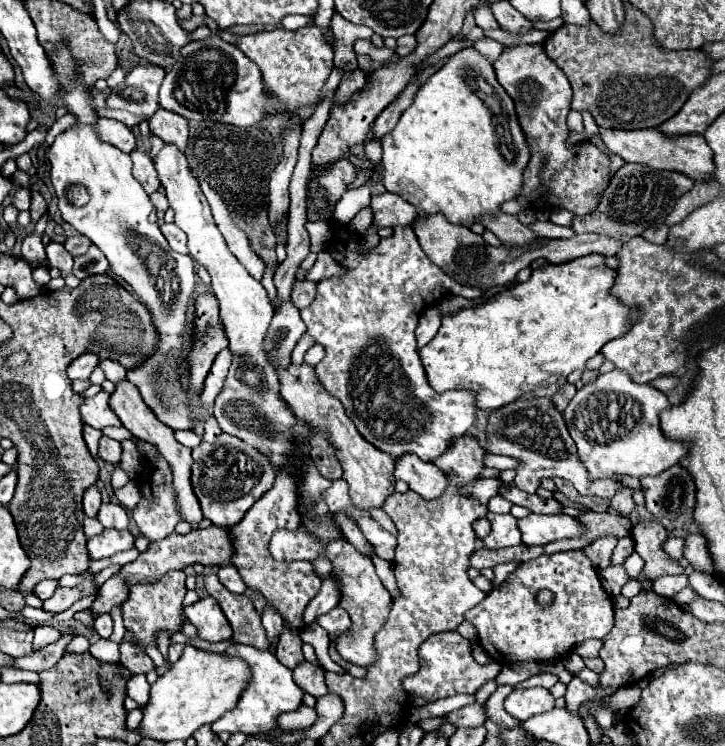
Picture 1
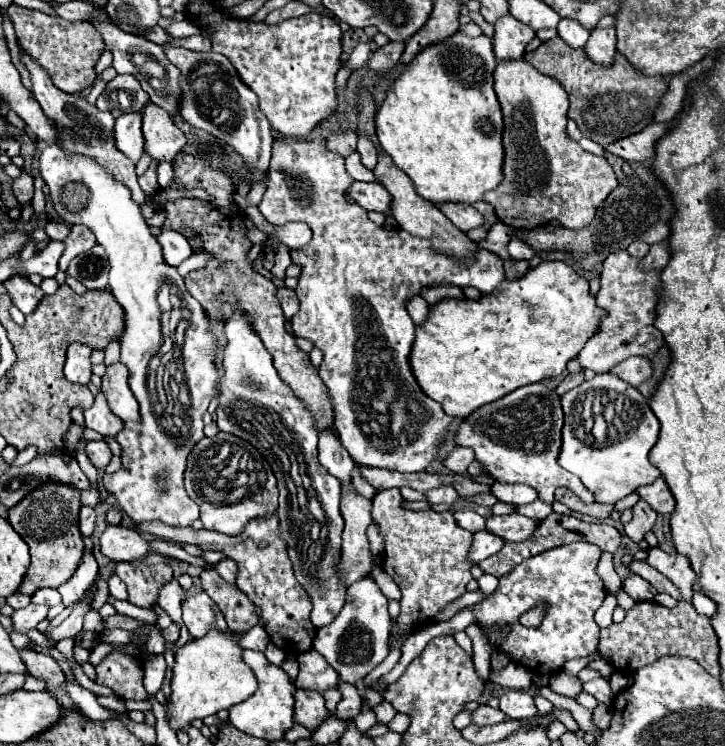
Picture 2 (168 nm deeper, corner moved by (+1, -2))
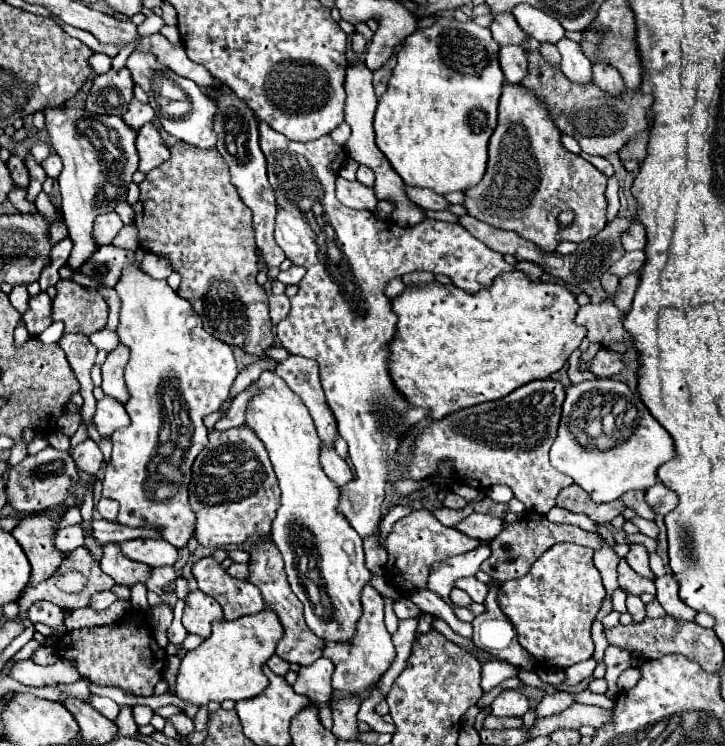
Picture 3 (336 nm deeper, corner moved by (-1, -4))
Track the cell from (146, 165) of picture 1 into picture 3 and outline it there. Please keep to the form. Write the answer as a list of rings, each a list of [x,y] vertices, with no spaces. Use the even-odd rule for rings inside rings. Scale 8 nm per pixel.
[[[134,98],[128,104],[128,112],[122,118],[124,118],[124,122],[128,126],[132,126],[134,130],[140,130],[146,122],[150,122],[154,118],[154,110],[152,110],[150,104],[144,104],[144,102],[140,102],[140,100]]]

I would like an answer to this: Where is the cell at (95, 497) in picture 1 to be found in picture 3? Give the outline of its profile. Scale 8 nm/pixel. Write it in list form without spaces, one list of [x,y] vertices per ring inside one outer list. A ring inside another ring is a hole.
[[[78,524],[74,526],[68,526],[68,528],[62,528],[56,532],[56,540],[54,540],[54,546],[58,548],[58,552],[62,554],[70,554],[72,550],[76,550],[78,546],[84,544],[84,534],[82,534],[82,528]]]

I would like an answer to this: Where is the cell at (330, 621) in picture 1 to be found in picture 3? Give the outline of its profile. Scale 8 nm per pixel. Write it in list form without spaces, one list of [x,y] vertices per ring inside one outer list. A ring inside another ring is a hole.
[[[262,372],[256,380],[260,386],[260,394],[250,400],[246,410],[246,424],[258,434],[258,438],[266,444],[270,454],[274,472],[282,490],[282,504],[272,524],[272,540],[284,558],[284,570],[288,574],[290,588],[304,604],[304,618],[308,628],[326,642],[348,642],[356,634],[356,622],[362,616],[360,594],[362,588],[370,582],[372,574],[364,566],[364,550],[360,536],[350,528],[346,518],[336,512],[338,504],[338,486],[324,474],[318,462],[318,434],[314,428],[314,420],[308,408],[302,404],[300,396],[294,394],[284,380],[280,380],[274,372]]]

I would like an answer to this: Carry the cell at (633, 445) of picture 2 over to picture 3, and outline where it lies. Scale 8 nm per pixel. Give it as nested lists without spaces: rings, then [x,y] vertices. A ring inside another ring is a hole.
[[[594,378],[594,380],[586,380],[580,384],[572,384],[566,390],[566,400],[564,400],[564,410],[562,410],[562,418],[560,418],[560,426],[558,426],[558,436],[550,448],[550,462],[556,470],[564,472],[566,476],[570,476],[580,488],[584,488],[590,498],[594,498],[596,502],[612,502],[618,500],[624,492],[628,490],[648,490],[652,484],[658,482],[656,478],[656,470],[672,460],[676,456],[674,450],[674,440],[672,436],[664,430],[658,420],[646,410],[646,406],[642,404],[642,400],[638,398],[638,394],[630,392],[630,388],[624,382],[612,380],[612,378]],[[594,394],[618,394],[624,396],[628,400],[628,414],[638,414],[636,418],[632,418],[632,434],[626,442],[610,448],[610,450],[586,450],[578,440],[574,440],[572,430],[570,430],[570,416],[576,408],[584,406],[584,400],[588,396]]]

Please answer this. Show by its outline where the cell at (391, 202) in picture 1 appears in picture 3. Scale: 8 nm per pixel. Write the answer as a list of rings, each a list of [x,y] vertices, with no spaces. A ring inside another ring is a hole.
[[[340,176],[336,180],[336,198],[345,206],[356,210],[374,210],[378,204],[372,188],[366,188],[357,180],[344,180]]]

